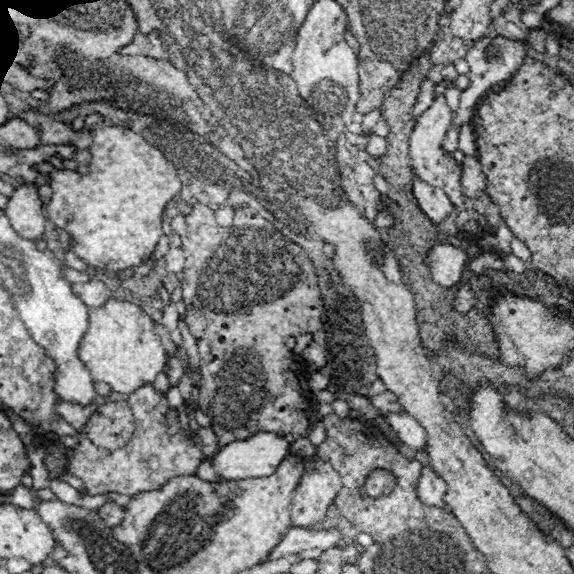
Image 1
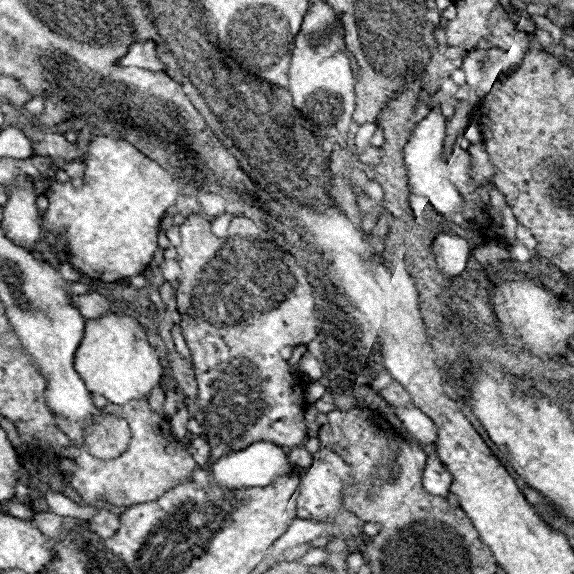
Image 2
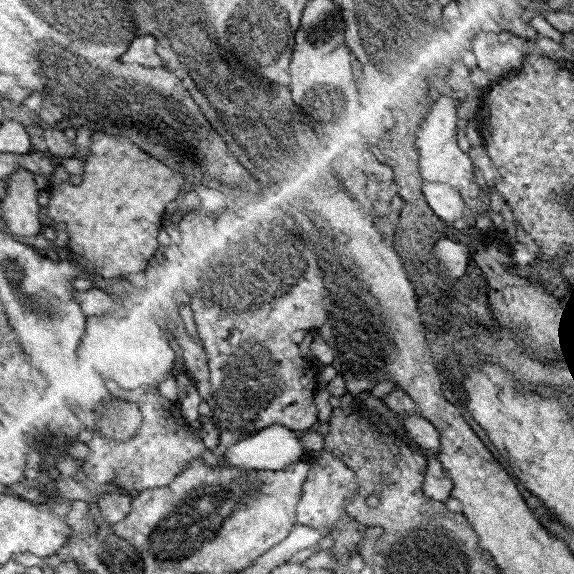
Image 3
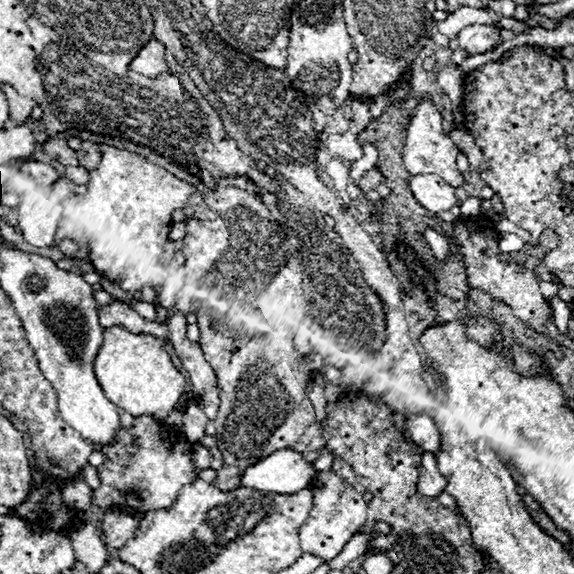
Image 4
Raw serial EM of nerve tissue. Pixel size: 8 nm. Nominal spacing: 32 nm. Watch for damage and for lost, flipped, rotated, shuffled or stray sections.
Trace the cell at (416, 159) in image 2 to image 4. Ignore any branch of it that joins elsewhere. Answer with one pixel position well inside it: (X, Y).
(427, 150)

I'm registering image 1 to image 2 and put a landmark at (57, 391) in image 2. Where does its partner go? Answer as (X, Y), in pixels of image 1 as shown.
(62, 381)

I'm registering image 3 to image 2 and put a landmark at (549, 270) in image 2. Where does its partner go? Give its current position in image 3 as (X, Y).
(550, 274)

